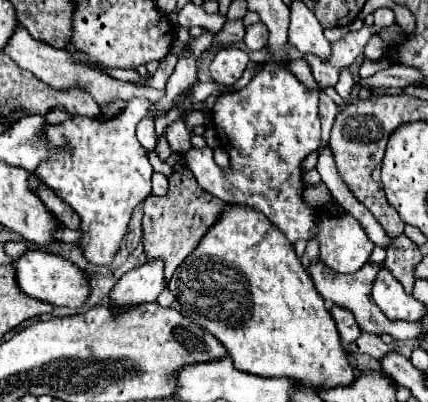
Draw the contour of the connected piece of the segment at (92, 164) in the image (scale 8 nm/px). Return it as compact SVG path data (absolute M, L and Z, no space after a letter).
M132 98L120 110L118 116L110 120L86 118L86 116L70 116L62 124L46 124L42 130L42 140L48 146L48 156L36 166L34 174L38 180L52 190L58 198L62 198L78 216L80 216L80 232L84 234L78 242L84 258L92 264L106 266L114 260L124 234L128 232L128 224L134 208L150 194L150 176L152 164L148 160L148 152L140 146L136 138L136 126L146 116L156 116L158 108L148 98Z

